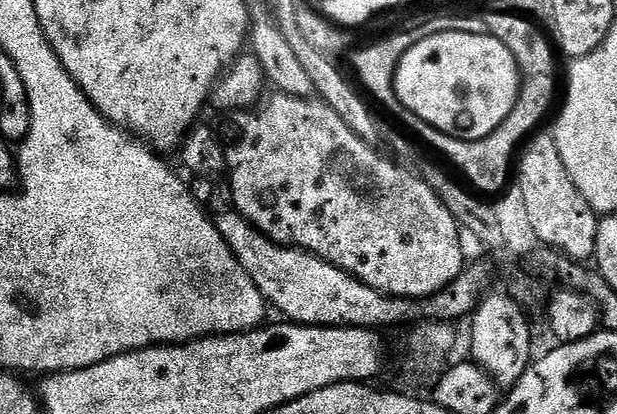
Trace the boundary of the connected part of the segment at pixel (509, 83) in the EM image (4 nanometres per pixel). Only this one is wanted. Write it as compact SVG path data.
M450 29L414 42L402 56L395 79L396 95L406 109L463 142L477 142L497 130L520 91L518 64L502 40Z

